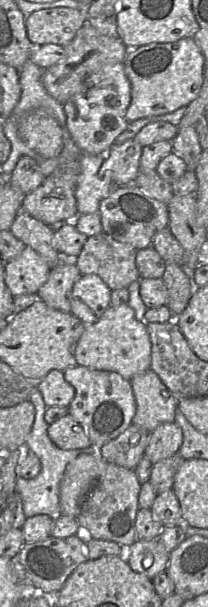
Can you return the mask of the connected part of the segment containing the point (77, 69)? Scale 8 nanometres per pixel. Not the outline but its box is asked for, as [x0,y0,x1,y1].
[41,20,129,105]

